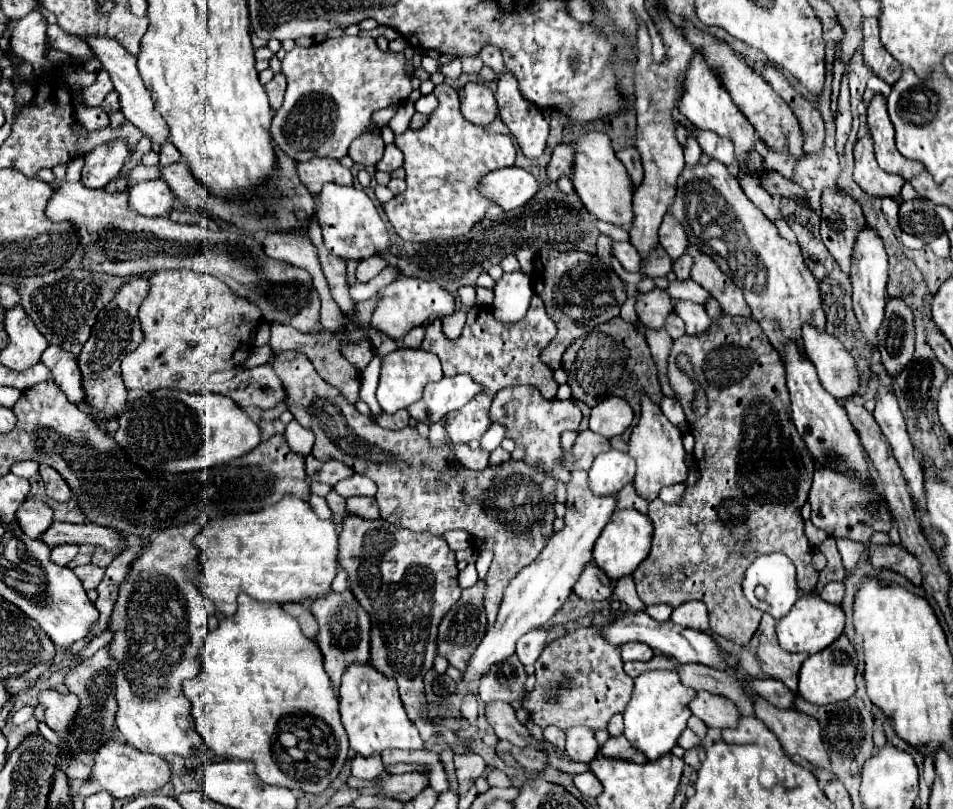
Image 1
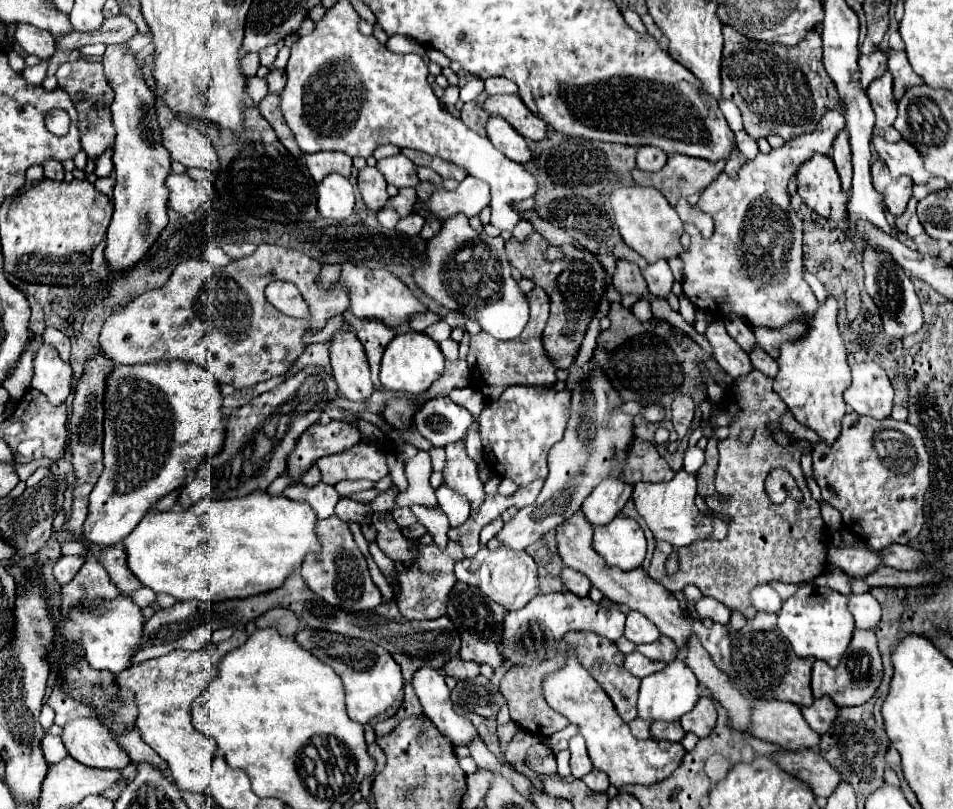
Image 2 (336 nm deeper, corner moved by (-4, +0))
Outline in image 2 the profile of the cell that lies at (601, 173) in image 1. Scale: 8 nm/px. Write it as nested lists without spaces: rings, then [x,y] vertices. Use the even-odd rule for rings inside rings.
[[[644,186],[620,188],[612,192],[610,202],[612,202],[614,218],[620,228],[622,240],[640,256],[644,256],[648,264],[654,264],[662,258],[664,260],[678,258],[686,250],[680,244],[680,236],[684,234],[684,224],[680,216],[676,214],[676,210],[668,204],[668,200],[656,188],[644,188]]]

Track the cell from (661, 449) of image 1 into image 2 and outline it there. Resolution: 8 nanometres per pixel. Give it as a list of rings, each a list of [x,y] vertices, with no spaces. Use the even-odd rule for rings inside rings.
[[[684,470],[676,472],[676,476],[670,482],[660,482],[660,484],[638,482],[634,484],[634,492],[632,492],[636,512],[646,520],[654,538],[658,542],[670,542],[676,548],[690,546],[700,540],[708,540],[714,532],[712,518],[706,516],[706,524],[700,524],[704,520],[704,514],[696,508],[694,498],[696,498],[696,478],[694,474],[688,474]]]

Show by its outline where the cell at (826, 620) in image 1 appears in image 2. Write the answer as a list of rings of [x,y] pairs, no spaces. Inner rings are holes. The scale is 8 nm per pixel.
[[[802,586],[796,590],[796,594],[784,600],[778,612],[778,630],[788,638],[800,658],[814,656],[816,660],[824,660],[834,668],[848,650],[854,632],[854,618],[848,610],[848,596],[832,588]]]

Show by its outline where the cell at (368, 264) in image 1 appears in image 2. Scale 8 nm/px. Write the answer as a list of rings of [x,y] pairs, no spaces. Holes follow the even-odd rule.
[[[260,244],[252,256],[242,258],[242,260],[234,260],[234,262],[230,262],[228,266],[220,266],[220,268],[214,268],[214,266],[210,266],[210,264],[204,262],[204,260],[188,260],[188,262],[182,262],[180,266],[176,266],[176,270],[172,272],[170,280],[168,280],[162,288],[150,290],[150,292],[138,296],[138,298],[132,300],[126,308],[114,312],[114,314],[104,322],[104,328],[102,328],[102,334],[100,334],[102,352],[104,352],[114,364],[144,364],[144,362],[156,362],[156,360],[182,358],[182,360],[190,360],[190,362],[200,364],[200,366],[202,366],[204,370],[208,370],[208,372],[216,378],[216,382],[220,382],[220,384],[232,384],[232,386],[238,388],[238,390],[240,390],[240,388],[252,388],[252,386],[256,386],[258,382],[264,382],[264,380],[270,380],[270,378],[276,378],[276,376],[284,376],[284,374],[292,368],[292,364],[296,362],[296,358],[298,358],[298,356],[304,352],[304,348],[306,348],[306,344],[304,344],[304,340],[302,340],[302,338],[304,338],[304,332],[308,332],[308,330],[318,332],[318,330],[322,330],[322,328],[326,326],[326,322],[328,322],[332,316],[342,314],[342,312],[348,310],[348,304],[350,304],[348,294],[346,294],[340,286],[336,286],[336,288],[330,290],[330,292],[322,292],[322,290],[316,286],[318,274],[320,274],[320,262],[312,260],[310,256],[306,256],[306,254],[302,254],[302,252],[288,250],[288,248],[282,248],[282,246],[270,246],[270,244]],[[274,280],[288,280],[288,282],[296,284],[302,294],[306,294],[306,302],[308,302],[308,310],[310,310],[310,316],[308,316],[308,318],[300,318],[300,320],[298,320],[298,318],[288,318],[288,316],[280,314],[276,308],[272,308],[270,302],[266,302],[266,298],[264,298],[264,288],[266,288],[270,282],[274,282]]]

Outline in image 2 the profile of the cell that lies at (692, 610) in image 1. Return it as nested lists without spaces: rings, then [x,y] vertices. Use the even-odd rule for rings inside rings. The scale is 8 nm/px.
[[[706,596],[696,602],[696,612],[700,618],[710,618],[720,624],[728,624],[730,614],[732,614],[732,612],[728,612],[728,608],[722,602],[718,602],[714,598],[706,598]]]

